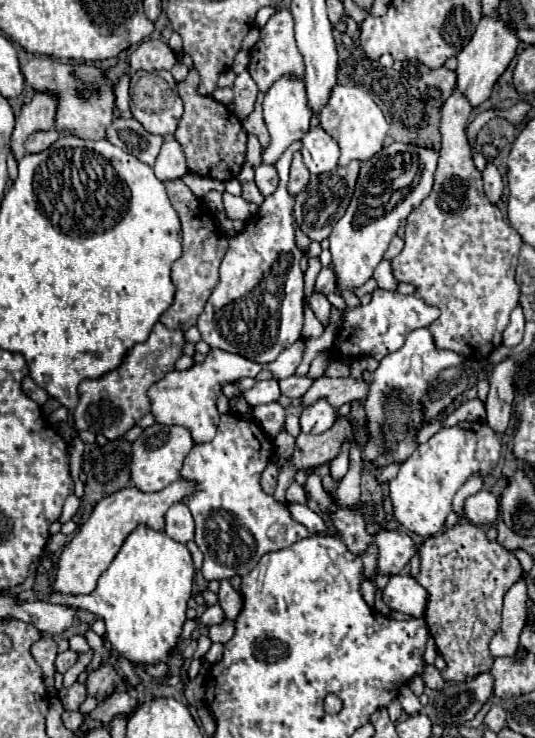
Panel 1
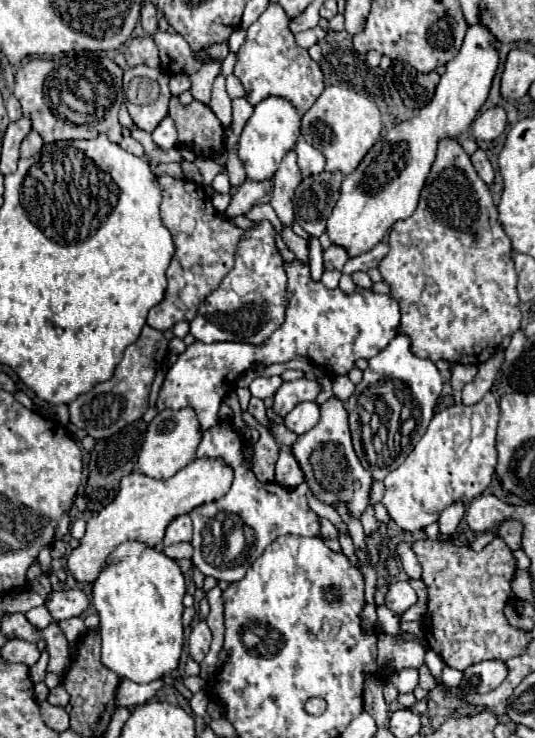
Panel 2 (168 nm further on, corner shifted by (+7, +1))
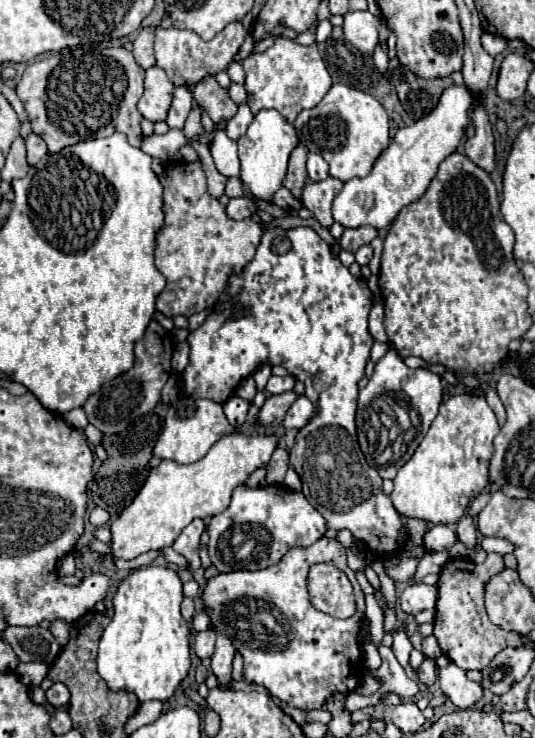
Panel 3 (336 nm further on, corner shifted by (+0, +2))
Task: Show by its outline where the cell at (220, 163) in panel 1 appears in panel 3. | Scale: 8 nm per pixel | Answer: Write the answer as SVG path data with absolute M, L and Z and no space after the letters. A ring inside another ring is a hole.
M206 76L204 80L200 80L192 88L192 94L194 100L208 112L214 124L220 124L222 120L230 120L238 110L238 106L230 100L228 92L218 86L214 76Z

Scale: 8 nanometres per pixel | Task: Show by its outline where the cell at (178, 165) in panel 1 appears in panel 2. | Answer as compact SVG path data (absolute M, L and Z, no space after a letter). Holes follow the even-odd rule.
M169 115L153 131L153 141L159 147L165 147L165 149L171 149L173 145L177 145L177 127L175 127L175 121Z

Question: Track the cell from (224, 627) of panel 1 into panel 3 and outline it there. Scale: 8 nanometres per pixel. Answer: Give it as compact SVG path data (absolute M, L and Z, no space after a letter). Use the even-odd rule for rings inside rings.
M212 628L198 632L194 638L194 652L198 658L210 658L214 654L214 642L216 642L216 634Z

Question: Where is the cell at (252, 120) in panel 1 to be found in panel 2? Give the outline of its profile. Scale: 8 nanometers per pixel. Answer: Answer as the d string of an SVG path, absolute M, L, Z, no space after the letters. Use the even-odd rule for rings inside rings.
M245 97L233 99L233 123L231 123L231 127L237 135L241 133L241 127L247 123L251 113L253 113L253 105Z

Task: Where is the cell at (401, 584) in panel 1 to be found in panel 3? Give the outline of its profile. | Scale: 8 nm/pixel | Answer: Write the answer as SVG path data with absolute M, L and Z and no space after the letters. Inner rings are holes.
M410 584L410 586L406 586L404 592L400 594L398 602L400 602L400 608L402 608L406 614L416 614L416 612L420 612L420 610L434 608L434 606L436 606L436 598L438 598L436 586Z

